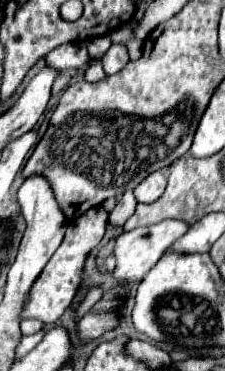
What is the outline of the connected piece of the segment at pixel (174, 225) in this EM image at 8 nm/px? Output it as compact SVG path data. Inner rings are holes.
M163 220L145 228L135 228L129 232L121 232L119 236L113 238L115 242L115 260L117 266L113 270L113 278L119 284L137 284L145 272L149 272L149 268L181 238L185 236L185 232L189 230L189 226L183 220Z

